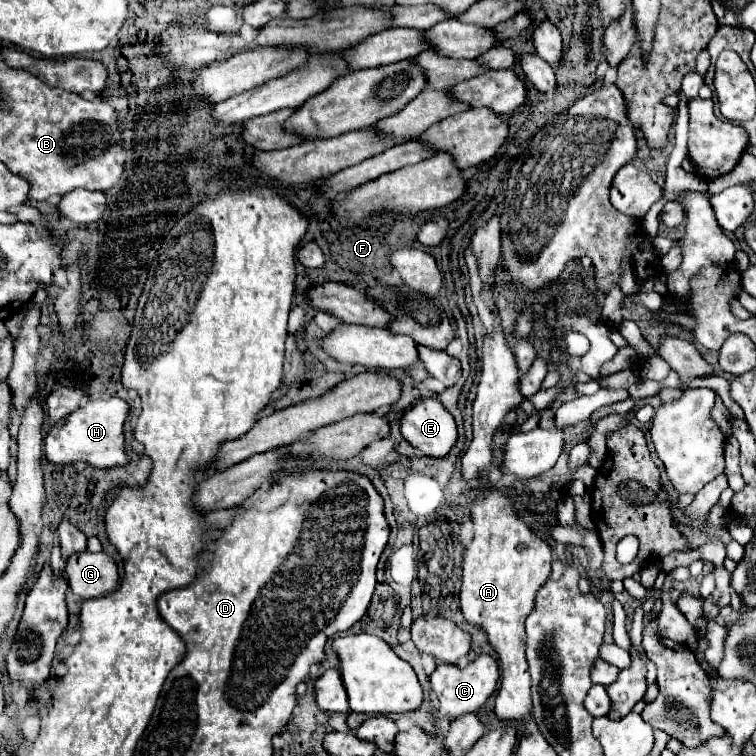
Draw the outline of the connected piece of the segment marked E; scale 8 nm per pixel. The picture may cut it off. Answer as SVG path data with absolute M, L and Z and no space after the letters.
M420 398L406 408L400 430L424 456L446 458L458 440L454 416L436 398Z

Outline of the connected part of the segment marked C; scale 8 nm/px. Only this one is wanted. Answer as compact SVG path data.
M480 654L474 662L468 662L464 668L438 664L436 670L430 674L430 686L438 698L436 720L442 718L444 714L448 714L450 718L458 718L466 712L476 712L494 694L498 678L500 678L498 662L490 654Z

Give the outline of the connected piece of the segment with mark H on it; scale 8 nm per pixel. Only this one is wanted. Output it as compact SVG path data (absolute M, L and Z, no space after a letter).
M122 398L108 400L88 400L86 406L58 420L44 440L46 458L52 464L74 464L78 460L86 460L96 468L112 468L126 466L130 456L124 448L124 422L128 416L128 402Z

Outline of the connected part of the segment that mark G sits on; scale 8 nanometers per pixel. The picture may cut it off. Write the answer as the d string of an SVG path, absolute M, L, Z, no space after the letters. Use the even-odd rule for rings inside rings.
M80 552L66 560L68 584L80 598L100 598L118 586L118 566L106 552Z

